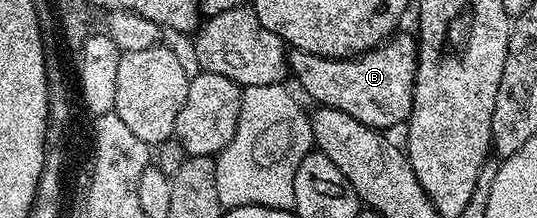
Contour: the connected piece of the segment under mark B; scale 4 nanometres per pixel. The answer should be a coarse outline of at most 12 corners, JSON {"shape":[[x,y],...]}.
{"shape":[[417,44],[356,57],[292,49],[291,80],[371,129],[407,122]]}

